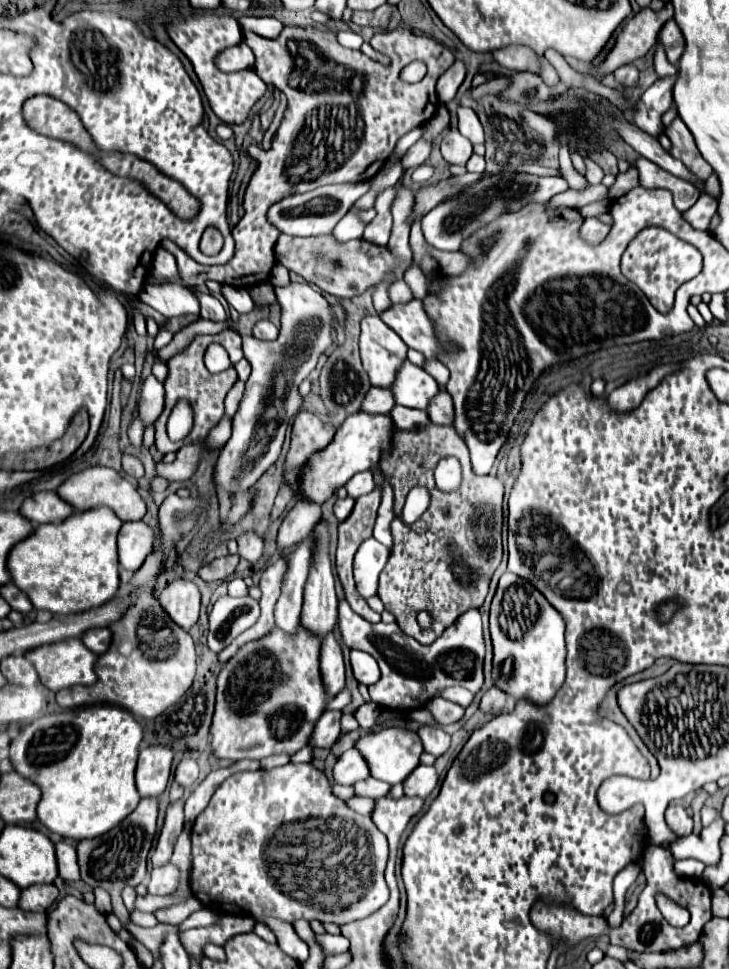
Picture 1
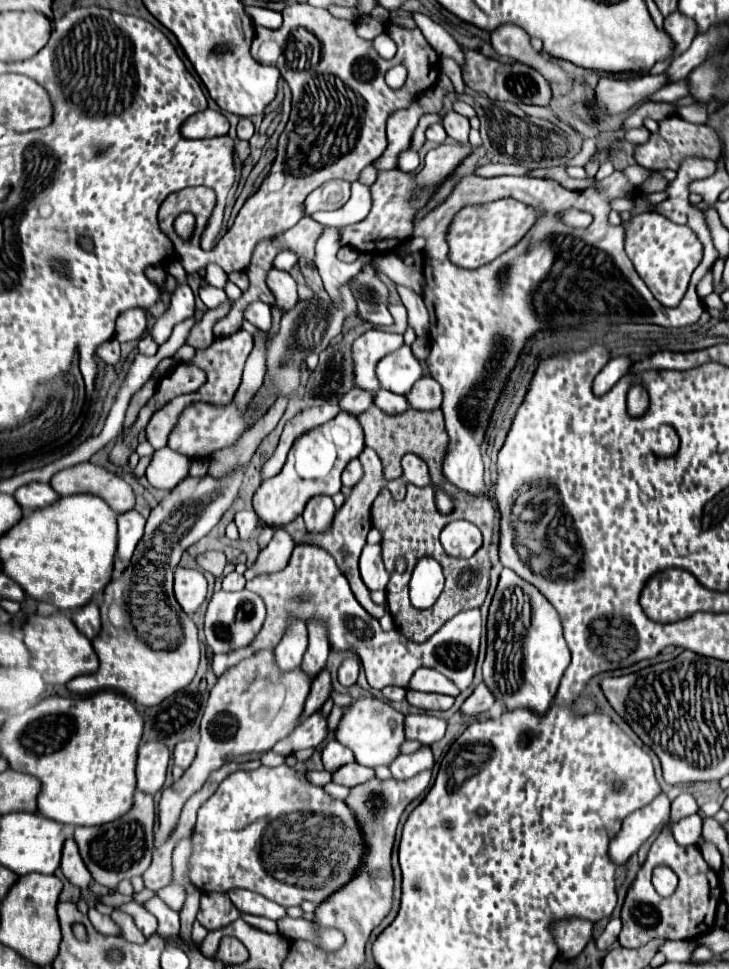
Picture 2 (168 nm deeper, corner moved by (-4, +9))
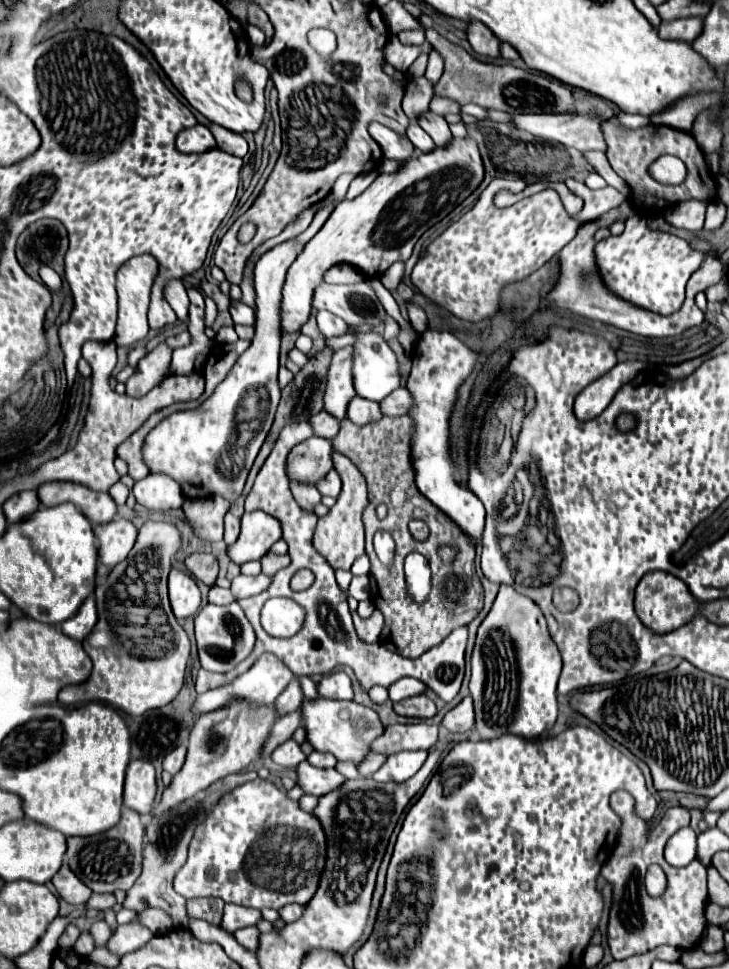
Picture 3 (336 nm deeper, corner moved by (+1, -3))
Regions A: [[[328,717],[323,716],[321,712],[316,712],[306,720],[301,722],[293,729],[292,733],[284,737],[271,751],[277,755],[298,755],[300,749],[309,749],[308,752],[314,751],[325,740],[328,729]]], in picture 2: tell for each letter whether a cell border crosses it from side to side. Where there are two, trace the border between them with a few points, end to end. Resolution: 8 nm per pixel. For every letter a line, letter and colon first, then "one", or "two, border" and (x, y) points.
A: one

